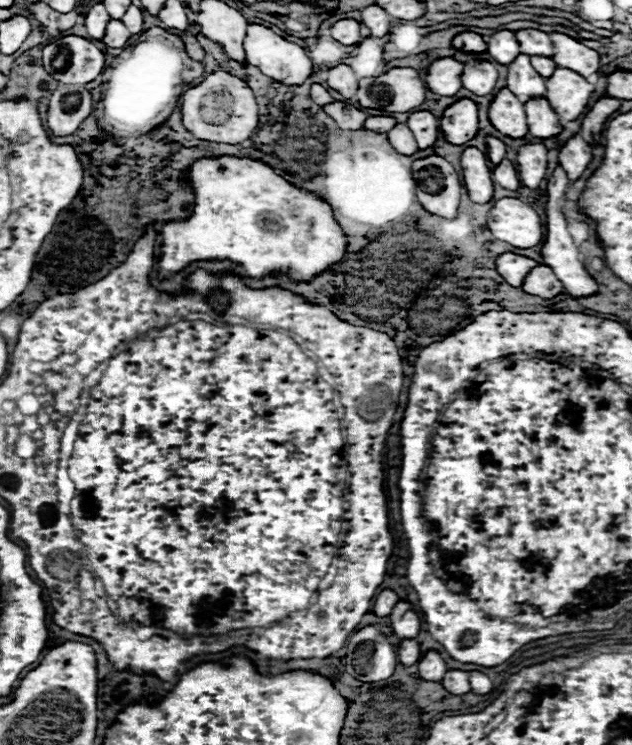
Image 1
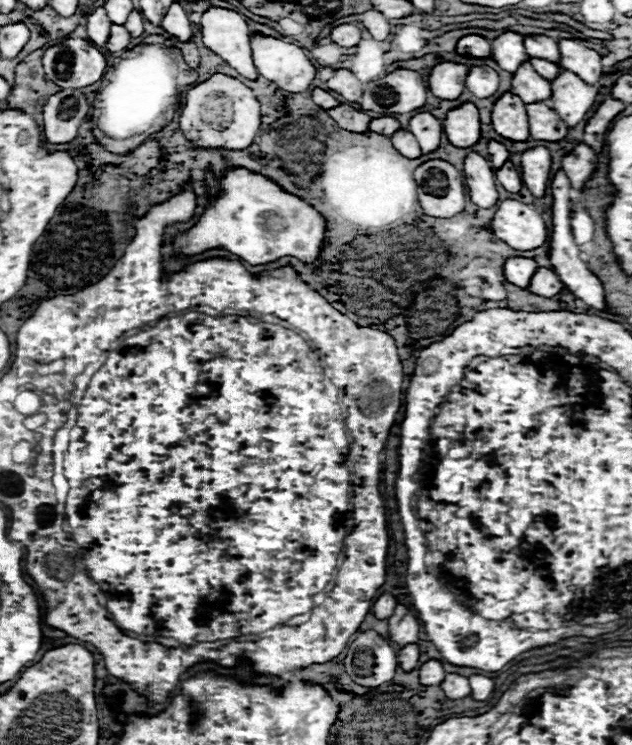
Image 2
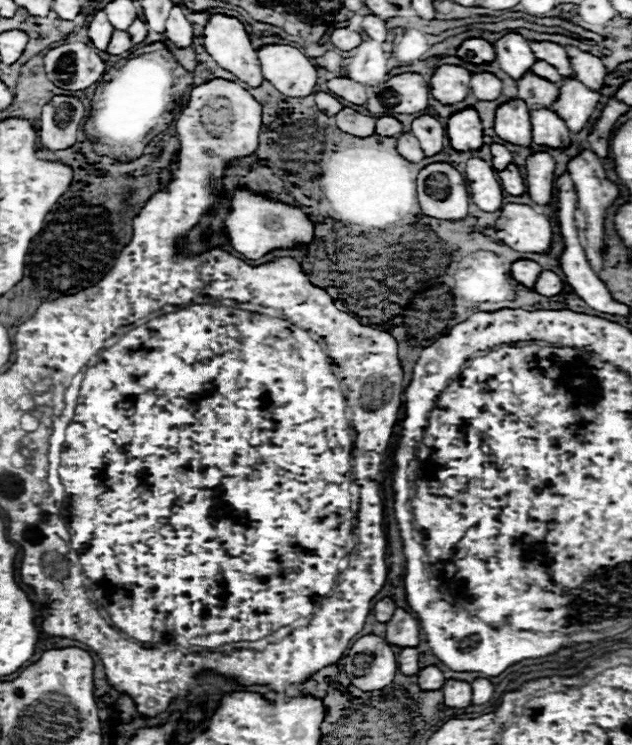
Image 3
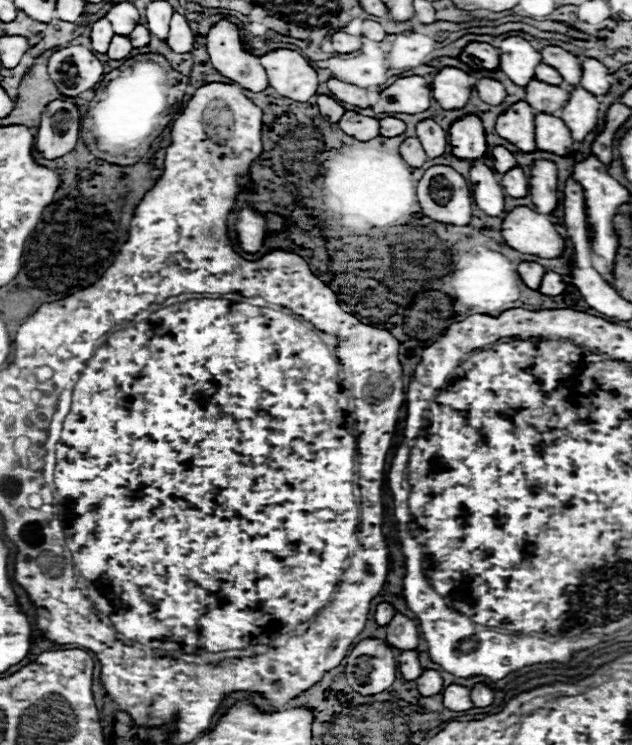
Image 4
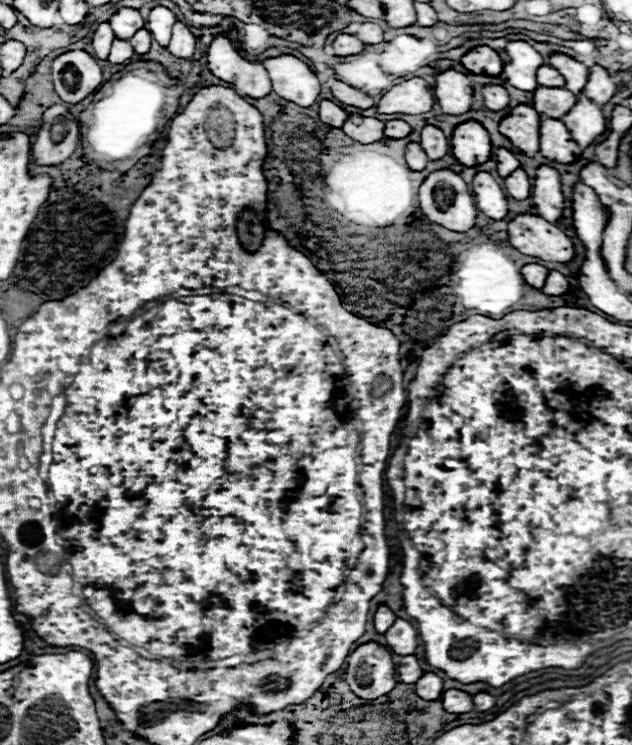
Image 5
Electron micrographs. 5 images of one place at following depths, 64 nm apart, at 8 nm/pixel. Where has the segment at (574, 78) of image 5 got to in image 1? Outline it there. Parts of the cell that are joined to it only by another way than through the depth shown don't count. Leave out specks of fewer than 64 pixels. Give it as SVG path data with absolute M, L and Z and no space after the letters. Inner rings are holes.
M518 30L516 32L522 54L528 56L554 56L554 44L546 32L540 30Z

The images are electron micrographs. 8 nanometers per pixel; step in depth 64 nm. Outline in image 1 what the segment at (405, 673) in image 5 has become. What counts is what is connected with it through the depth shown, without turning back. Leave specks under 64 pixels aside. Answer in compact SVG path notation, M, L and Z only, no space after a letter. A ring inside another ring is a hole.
M404 640L398 646L398 660L408 668L420 660L420 646L416 640Z

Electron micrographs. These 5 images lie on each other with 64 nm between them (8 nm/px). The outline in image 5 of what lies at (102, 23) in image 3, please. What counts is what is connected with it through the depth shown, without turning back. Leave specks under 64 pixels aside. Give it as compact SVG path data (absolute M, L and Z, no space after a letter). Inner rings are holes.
M108 22L100 24L98 30L92 36L92 46L94 46L94 56L98 60L108 60L110 56L110 48L112 48L112 40L114 40L114 32L110 28Z

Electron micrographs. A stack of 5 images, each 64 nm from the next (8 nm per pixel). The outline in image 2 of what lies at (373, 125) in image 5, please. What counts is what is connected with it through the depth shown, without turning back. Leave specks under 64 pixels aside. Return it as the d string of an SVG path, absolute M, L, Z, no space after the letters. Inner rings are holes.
M340 104L338 108L332 108L328 110L328 114L336 120L336 124L342 128L342 130L348 130L348 132L356 132L356 134L364 134L370 130L370 116L366 116L364 112L358 112L354 110L352 106L348 104Z

